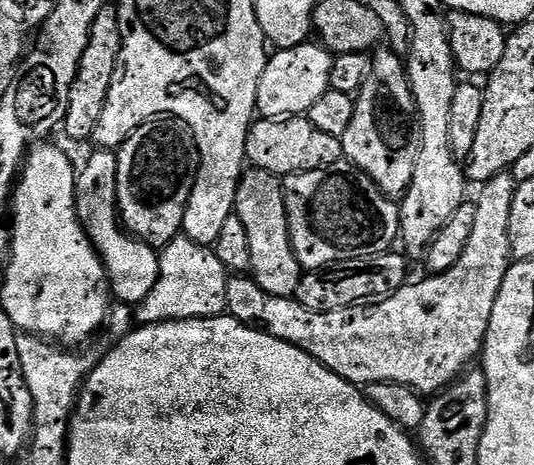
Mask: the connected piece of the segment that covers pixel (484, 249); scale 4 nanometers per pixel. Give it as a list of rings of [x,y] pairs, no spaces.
[[[510,172],[499,173],[493,179],[482,182],[479,198],[473,201],[477,211],[473,232],[461,259],[449,267],[449,271],[424,276],[424,281],[412,280],[402,285],[392,297],[376,300],[374,304],[360,303],[348,309],[314,313],[294,297],[269,295],[256,281],[247,275],[231,275],[227,278],[227,313],[243,325],[273,335],[317,359],[331,373],[352,385],[366,387],[388,381],[408,385],[420,395],[438,395],[463,376],[471,360],[480,356],[483,340],[489,327],[489,315],[493,315],[493,303],[497,303],[497,291],[505,283],[505,271],[513,264],[509,243],[509,215],[517,184]]]

